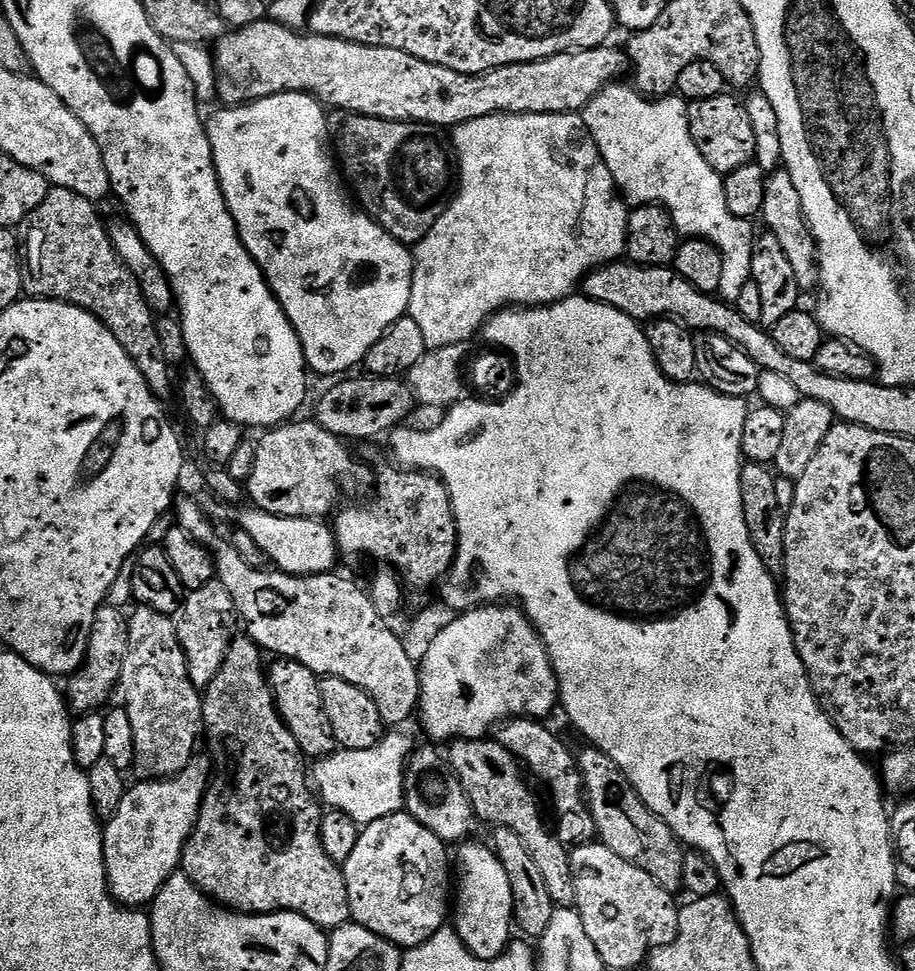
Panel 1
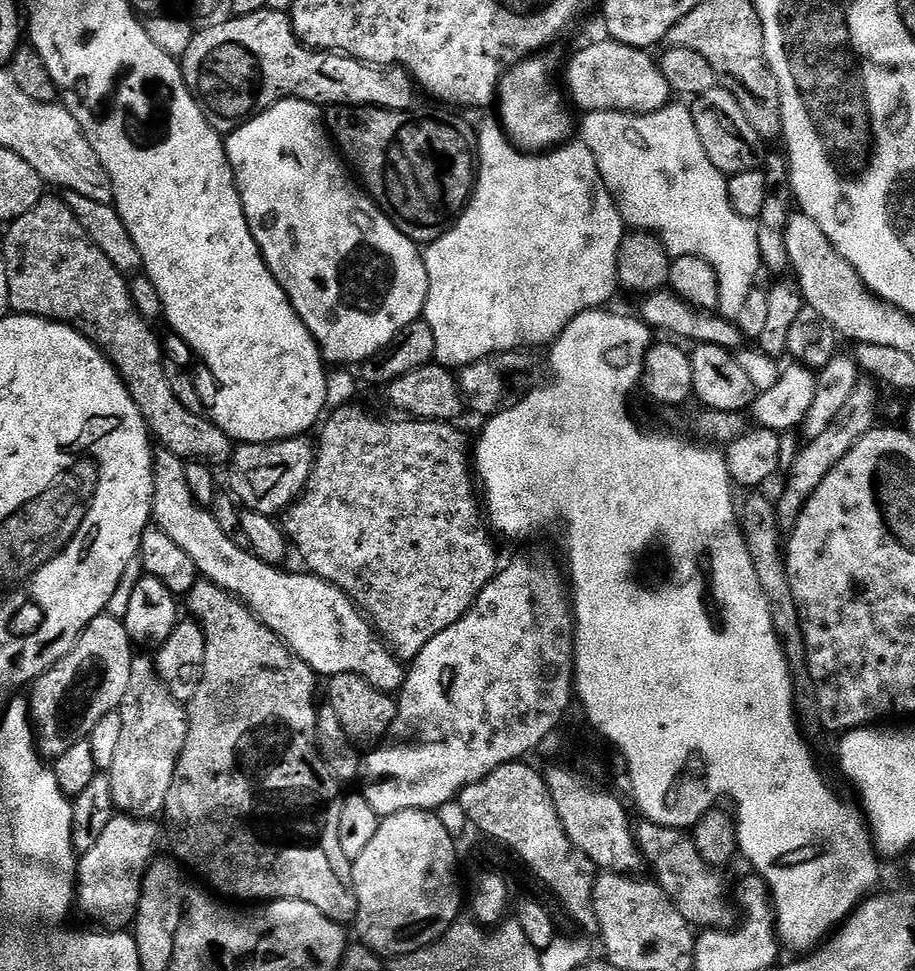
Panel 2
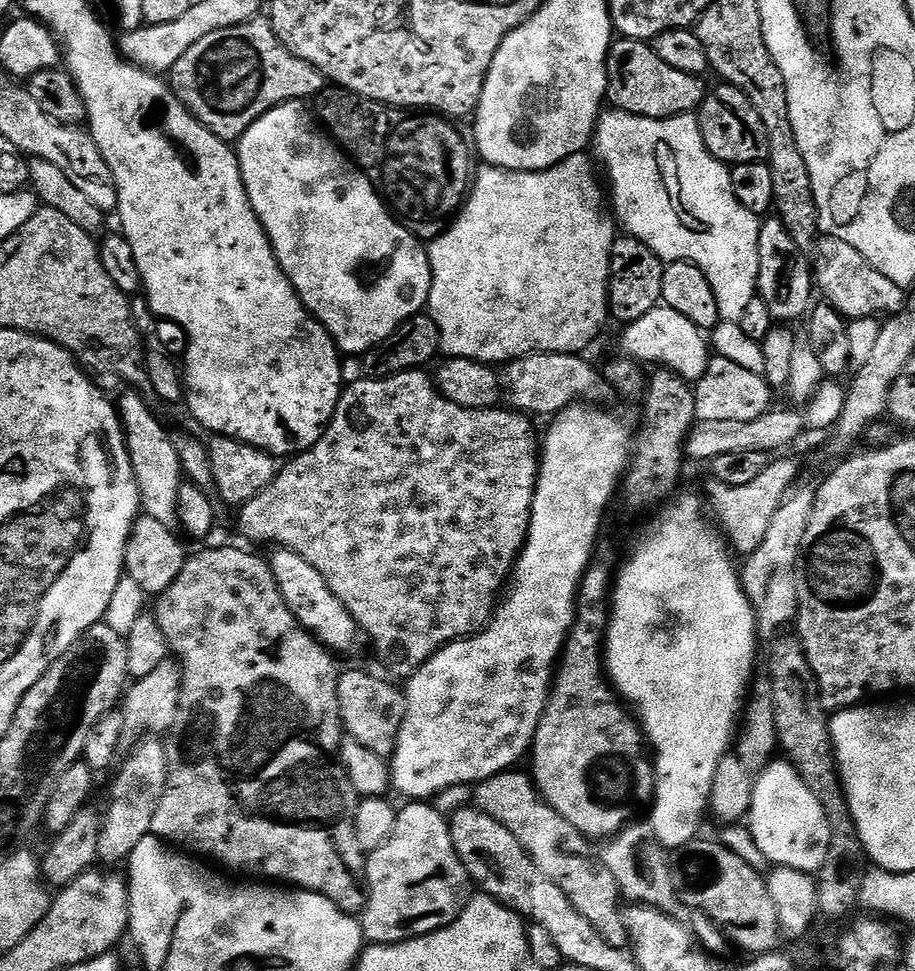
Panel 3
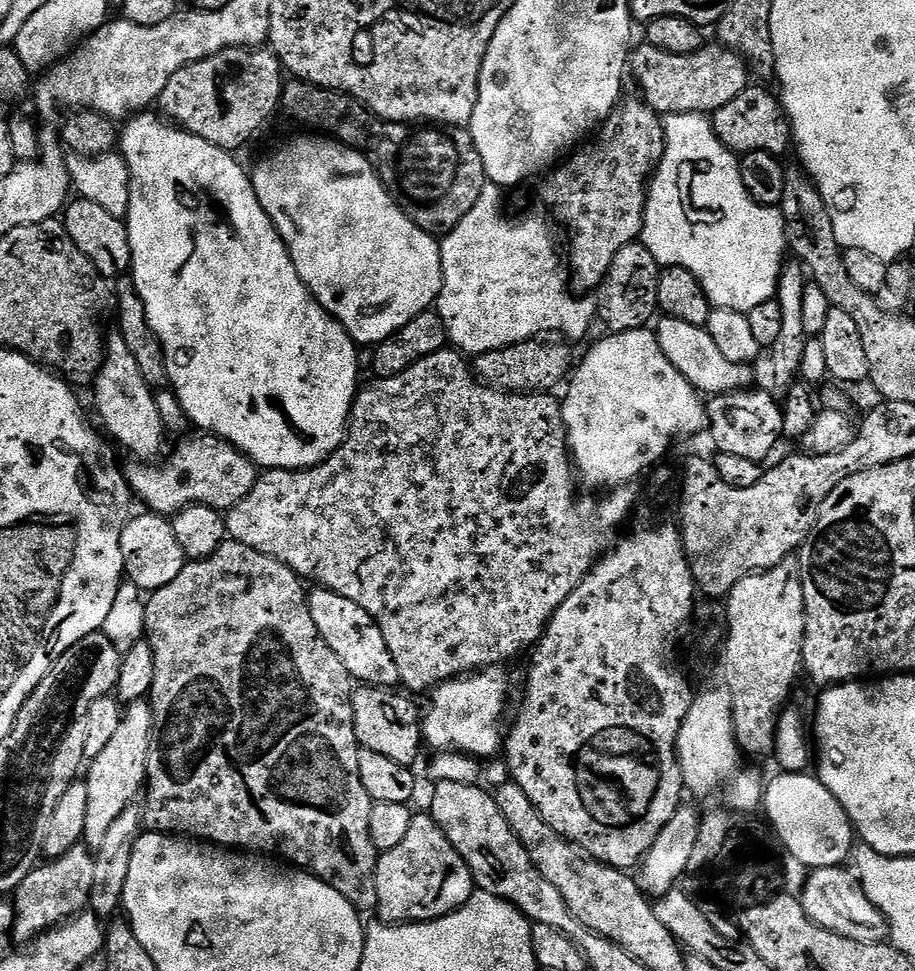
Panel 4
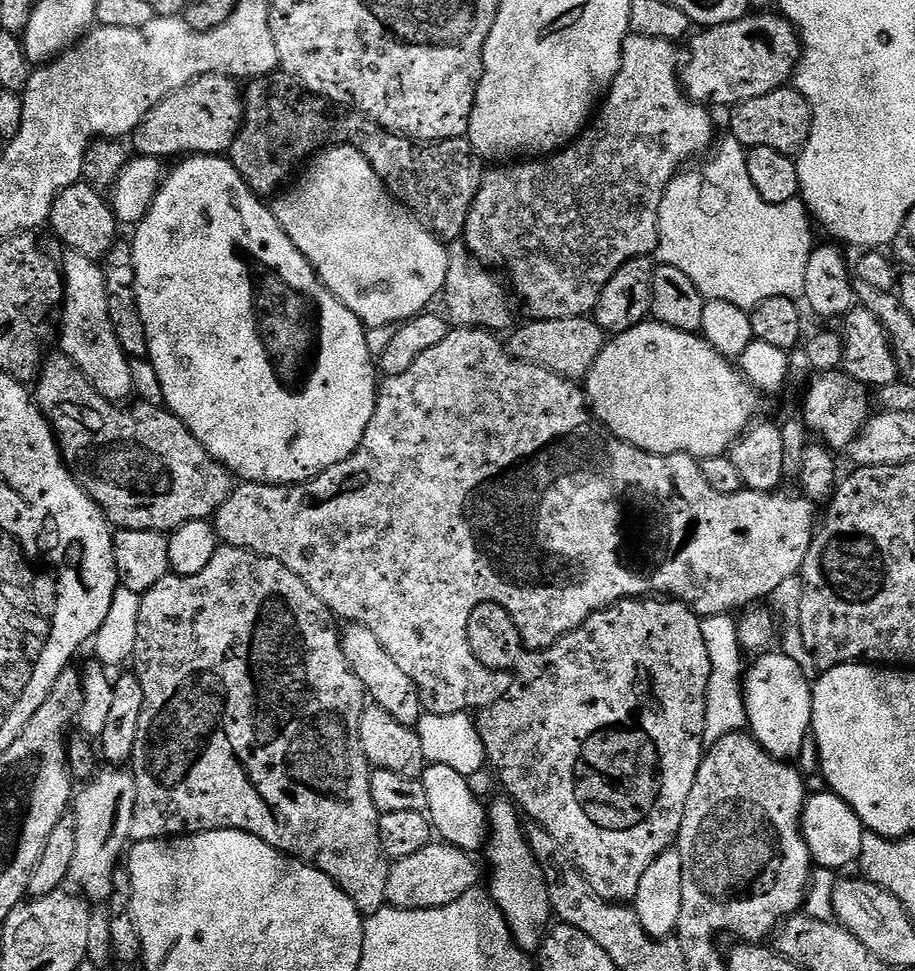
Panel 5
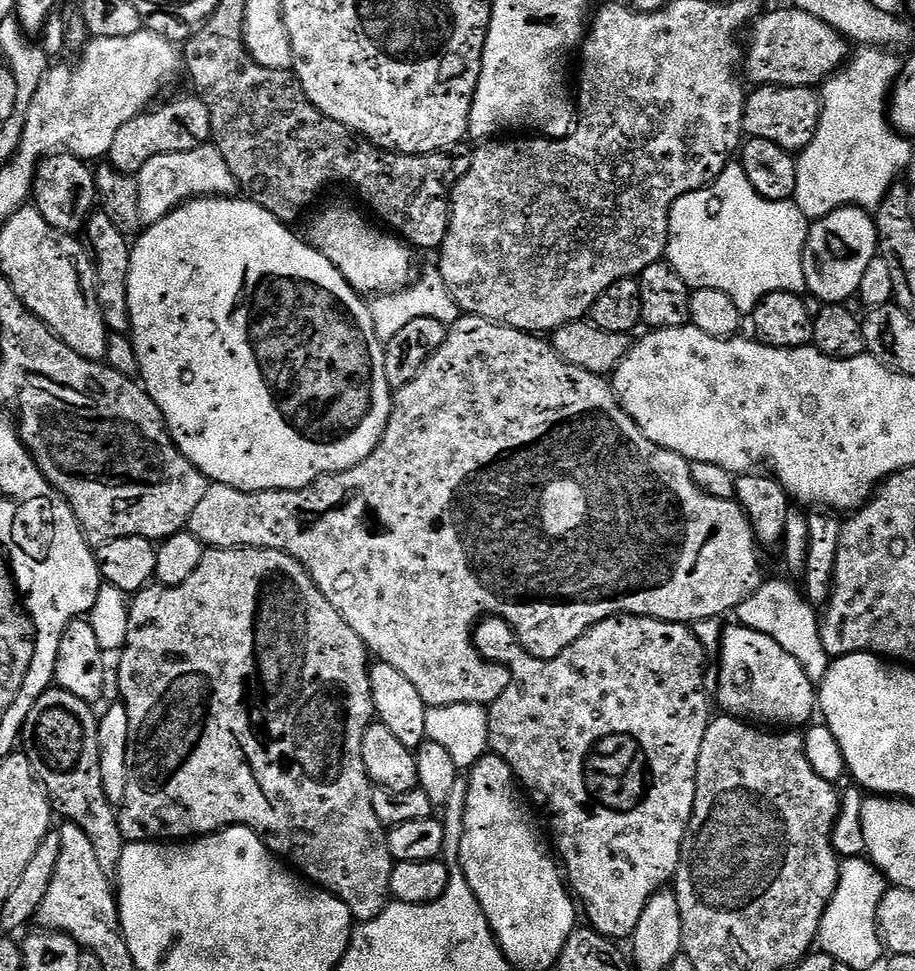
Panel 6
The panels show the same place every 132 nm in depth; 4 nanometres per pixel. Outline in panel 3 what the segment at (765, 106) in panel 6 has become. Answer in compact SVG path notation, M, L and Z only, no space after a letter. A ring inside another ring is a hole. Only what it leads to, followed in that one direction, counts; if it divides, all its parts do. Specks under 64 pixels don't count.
M721 83L719 87L713 92L711 89L705 95L698 109L700 133L706 150L715 160L720 160L729 166L767 161L766 126L762 126L762 118L758 118L758 110L754 110L750 98L746 98L746 94L742 94L742 90L726 83Z

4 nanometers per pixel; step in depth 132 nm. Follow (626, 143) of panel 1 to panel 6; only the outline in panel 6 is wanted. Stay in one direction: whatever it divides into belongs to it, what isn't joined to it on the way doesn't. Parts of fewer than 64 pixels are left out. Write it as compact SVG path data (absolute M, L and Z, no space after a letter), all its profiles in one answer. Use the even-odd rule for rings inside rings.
M738 162L722 170L719 178L702 190L688 192L672 203L668 227L667 263L695 290L720 290L733 299L741 314L751 314L762 298L775 292L808 292L804 273L804 247L810 221L792 200L767 200L750 186L746 170Z

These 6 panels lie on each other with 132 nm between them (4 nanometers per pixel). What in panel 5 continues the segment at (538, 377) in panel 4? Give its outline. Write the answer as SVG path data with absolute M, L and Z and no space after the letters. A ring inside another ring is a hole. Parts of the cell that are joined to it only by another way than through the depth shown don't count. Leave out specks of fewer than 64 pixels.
M588 316L553 320L529 319L527 323L514 329L512 337L507 337L506 347L509 354L516 360L542 366L554 374L563 376L565 380L583 381L606 343L604 329L595 319Z

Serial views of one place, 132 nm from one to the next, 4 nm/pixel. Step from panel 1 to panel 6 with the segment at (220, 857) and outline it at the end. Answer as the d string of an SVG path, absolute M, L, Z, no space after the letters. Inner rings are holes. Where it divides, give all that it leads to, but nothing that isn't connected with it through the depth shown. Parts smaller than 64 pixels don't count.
M208 548L205 551L202 562L198 562L198 570L186 578L178 586L168 588L159 582L142 589L131 597L128 605L129 630L126 631L126 640L122 651L119 653L120 669L116 672L116 684L120 687L119 699L126 706L130 714L130 738L128 739L128 749L126 750L126 766L128 767L128 781L126 782L126 798L124 803L119 805L118 819L120 829L128 842L188 842L197 836L209 836L211 832L221 832L223 828L252 828L258 835L263 836L268 849L275 852L277 856L283 858L297 873L303 874L313 885L319 886L325 892L332 893L341 900L343 904L352 911L352 919L356 922L373 920L382 914L390 903L392 891L390 890L390 874L392 873L393 858L388 845L388 833L382 822L378 822L378 814L374 814L374 802L372 801L373 783L366 774L366 762L362 762L362 734L374 722L376 716L376 706L372 697L372 682L368 673L370 667L370 653L368 647L350 630L346 618L326 602L326 594L318 590L314 578L295 560L290 554L270 550L269 548Z

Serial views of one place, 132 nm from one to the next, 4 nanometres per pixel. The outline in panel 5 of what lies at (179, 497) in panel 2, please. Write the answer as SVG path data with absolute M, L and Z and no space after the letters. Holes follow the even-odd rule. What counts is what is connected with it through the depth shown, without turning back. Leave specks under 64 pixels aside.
M68 252L62 260L62 271L64 273L64 299L58 309L58 320L60 316L60 348L59 351L71 358L74 366L78 366L78 370L90 382L90 386L94 386L94 390L98 390L98 394L102 394L102 398L113 402L124 402L127 396L133 395L132 379L130 378L130 358L122 350L122 346L118 346L118 334L114 334L114 322L110 322L110 306L108 305L108 295L106 294L106 282L104 281L103 267L97 261L86 258L77 252Z

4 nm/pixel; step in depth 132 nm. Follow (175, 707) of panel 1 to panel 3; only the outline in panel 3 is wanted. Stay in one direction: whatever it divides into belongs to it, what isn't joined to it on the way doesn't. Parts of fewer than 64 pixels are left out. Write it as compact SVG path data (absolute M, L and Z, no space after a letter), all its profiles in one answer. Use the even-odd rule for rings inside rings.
M149 734L137 739L128 757L123 757L119 765L120 773L112 780L112 797L108 800L108 809L103 809L100 833L98 834L98 860L104 866L120 866L128 856L152 831L154 810L162 802L168 777L168 759L164 749L165 741Z

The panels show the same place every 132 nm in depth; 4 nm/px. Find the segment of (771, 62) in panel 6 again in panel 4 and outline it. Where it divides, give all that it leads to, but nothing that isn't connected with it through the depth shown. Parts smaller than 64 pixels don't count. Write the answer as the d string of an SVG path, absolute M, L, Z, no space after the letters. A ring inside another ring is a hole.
M647 42L641 43L641 48L633 47L630 52L630 76L636 79L640 87L639 95L645 104L650 105L661 117L674 114L686 114L687 112L702 112L711 114L717 112L726 102L738 98L744 88L749 87L749 65L744 63L741 56L731 52L729 48L721 47L719 43L712 42L700 48L694 54L666 54Z

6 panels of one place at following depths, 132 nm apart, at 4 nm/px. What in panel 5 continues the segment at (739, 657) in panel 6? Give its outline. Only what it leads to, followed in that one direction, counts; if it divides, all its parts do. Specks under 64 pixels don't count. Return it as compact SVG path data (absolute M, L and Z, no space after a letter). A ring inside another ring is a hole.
M782 650L761 651L743 673L743 693L750 734L776 760L795 761L812 730L813 681Z

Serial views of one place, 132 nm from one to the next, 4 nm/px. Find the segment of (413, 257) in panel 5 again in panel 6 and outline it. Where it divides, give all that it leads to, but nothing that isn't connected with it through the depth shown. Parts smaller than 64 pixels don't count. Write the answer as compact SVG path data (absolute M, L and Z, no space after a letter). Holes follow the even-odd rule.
M328 208L313 218L306 239L361 294L383 294L407 288L414 279L413 249L391 231L375 227L371 228L367 218L352 208Z

